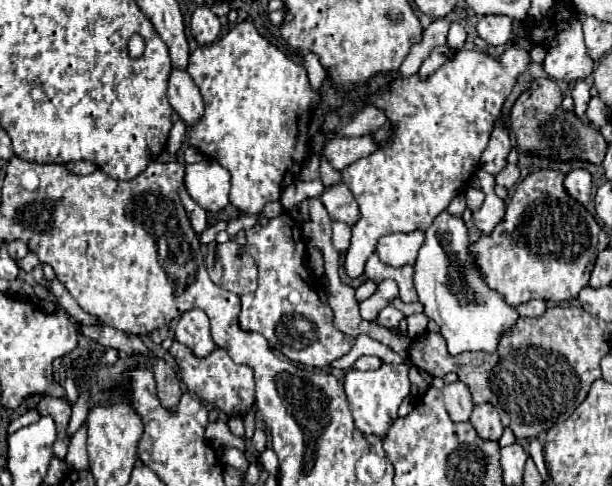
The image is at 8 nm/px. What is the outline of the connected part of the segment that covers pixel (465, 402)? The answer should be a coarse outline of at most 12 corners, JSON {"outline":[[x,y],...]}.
{"outline":[[463,382],[443,386],[445,408],[453,422],[467,422],[473,410]]}

